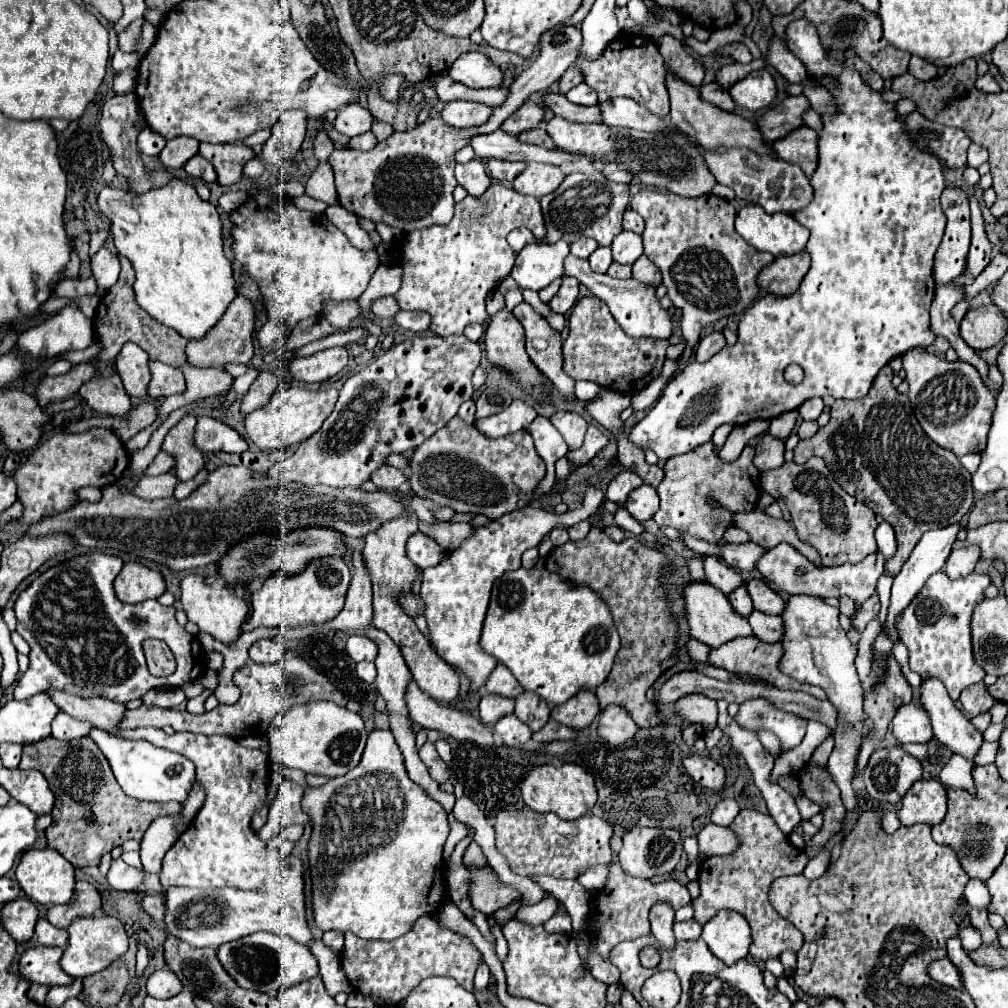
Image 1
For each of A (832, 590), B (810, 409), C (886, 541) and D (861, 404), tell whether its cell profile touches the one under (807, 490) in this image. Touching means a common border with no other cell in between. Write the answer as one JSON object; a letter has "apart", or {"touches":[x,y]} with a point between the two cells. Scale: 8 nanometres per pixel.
{"A":{"touches":[847,562]},"B":"apart","C":{"touches":[875,538]},"D":{"touches":[836,481]}}

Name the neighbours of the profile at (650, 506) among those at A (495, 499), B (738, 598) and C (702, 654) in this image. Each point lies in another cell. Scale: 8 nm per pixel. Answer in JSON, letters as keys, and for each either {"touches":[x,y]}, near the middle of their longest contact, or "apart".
{"A":"apart","B":"apart","C":"apart"}

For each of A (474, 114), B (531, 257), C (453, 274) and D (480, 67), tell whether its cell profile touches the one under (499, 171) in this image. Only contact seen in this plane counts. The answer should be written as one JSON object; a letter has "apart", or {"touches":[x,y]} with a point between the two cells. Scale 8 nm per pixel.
{"A":"apart","B":"apart","C":{"touches":[501,182]},"D":"apart"}

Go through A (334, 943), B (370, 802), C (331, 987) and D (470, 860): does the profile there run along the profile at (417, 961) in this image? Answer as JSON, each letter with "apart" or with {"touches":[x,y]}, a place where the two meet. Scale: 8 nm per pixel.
{"A":{"touches":[343,944]},"B":{"touches":[390,939]},"C":{"touches":[346,974]},"D":"apart"}

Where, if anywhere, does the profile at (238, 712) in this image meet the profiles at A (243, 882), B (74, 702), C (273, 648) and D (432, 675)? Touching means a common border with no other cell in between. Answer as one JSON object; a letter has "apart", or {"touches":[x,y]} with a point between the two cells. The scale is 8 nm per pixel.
{"A":{"touches":[207,734]},"B":{"touches":[122,718]},"C":{"touches":[266,662]},"D":"apart"}

